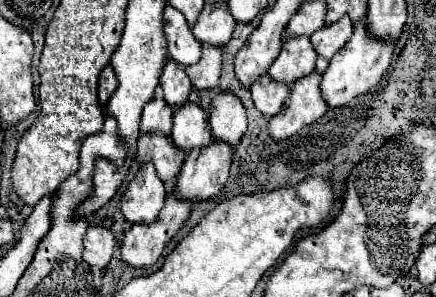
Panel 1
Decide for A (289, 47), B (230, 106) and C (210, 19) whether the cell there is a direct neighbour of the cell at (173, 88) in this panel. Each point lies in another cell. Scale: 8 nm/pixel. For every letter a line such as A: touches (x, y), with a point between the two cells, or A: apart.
A: apart
B: apart
C: apart

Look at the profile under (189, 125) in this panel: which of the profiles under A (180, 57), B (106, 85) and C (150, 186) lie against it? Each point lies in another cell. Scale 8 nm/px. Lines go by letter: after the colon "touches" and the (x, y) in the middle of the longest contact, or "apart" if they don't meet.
A: apart
B: apart
C: apart

